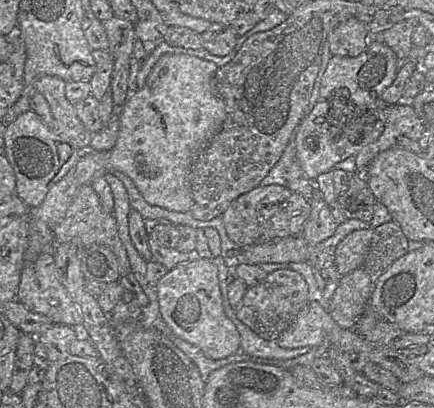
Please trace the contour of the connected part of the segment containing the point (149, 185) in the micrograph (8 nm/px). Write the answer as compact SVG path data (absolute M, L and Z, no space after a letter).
M166 53L154 65L143 87L130 94L120 109L120 130L114 147L107 151L85 150L71 170L49 190L44 202L31 210L25 263L34 262L42 253L53 253L53 229L65 216L78 190L108 173L123 172L133 179L145 200L175 212L190 212L193 198L188 175L195 157L221 130L226 111L224 101L214 93L212 79L219 67L212 61L183 53Z

